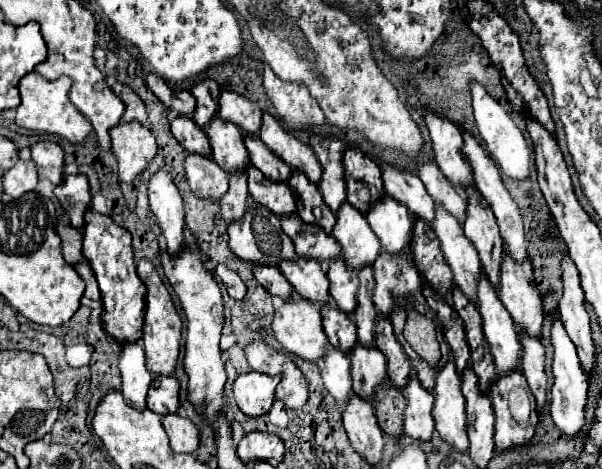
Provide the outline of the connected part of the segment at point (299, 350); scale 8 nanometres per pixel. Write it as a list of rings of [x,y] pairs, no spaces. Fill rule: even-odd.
[[[292,292],[284,304],[274,310],[274,320],[272,320],[272,330],[278,342],[292,354],[310,360],[310,362],[320,362],[326,354],[326,334],[322,328],[322,314],[320,306],[314,302],[306,302],[306,298],[300,298],[298,292]]]

